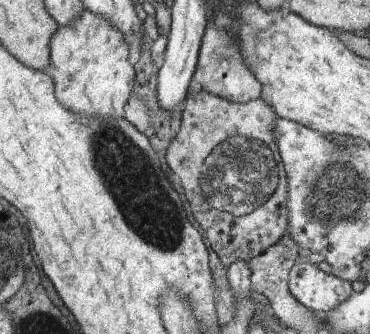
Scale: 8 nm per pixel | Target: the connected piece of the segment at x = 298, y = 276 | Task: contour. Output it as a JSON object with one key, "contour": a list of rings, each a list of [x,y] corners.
{"contour":[[[309,262],[295,264],[290,271],[290,288],[303,305],[320,315],[339,307],[354,294],[350,281]]]}

